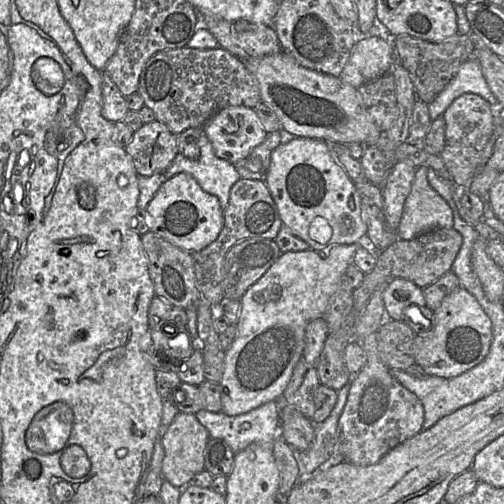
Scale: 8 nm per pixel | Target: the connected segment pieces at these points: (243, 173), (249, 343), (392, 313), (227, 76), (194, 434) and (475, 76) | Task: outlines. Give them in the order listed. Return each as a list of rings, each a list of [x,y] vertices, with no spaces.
[[[281,131],[267,133],[264,141],[247,157],[233,164],[241,178],[265,181],[272,151],[281,144],[281,138]]]
[[[360,243],[328,246],[323,250],[283,252],[267,272],[241,298],[241,312],[236,324],[237,334],[225,351],[224,371],[219,382],[224,414],[247,413],[269,401],[279,401],[291,379],[294,367],[303,358],[306,328],[315,319],[323,318],[331,296],[343,280],[345,271],[353,264]]]
[[[404,278],[391,280],[382,298],[386,315],[396,321],[403,320],[405,309],[411,305],[426,307],[423,289]]]
[[[185,46],[156,53],[142,69],[138,93],[143,98],[144,105],[154,112],[156,120],[164,123],[175,135],[188,129],[203,127],[214,114],[229,106],[245,106],[254,109],[262,102],[258,84],[242,60],[221,46],[214,49]]]
[[[178,412],[167,429],[162,431],[164,480],[180,489],[187,486],[197,473],[204,470],[205,448],[209,439],[207,429],[198,421],[195,414]]]
[[[469,58],[461,64],[447,86],[428,104],[431,120],[442,116],[451,103],[464,93],[478,94],[494,106],[495,110],[502,110],[483,76],[478,59]]]

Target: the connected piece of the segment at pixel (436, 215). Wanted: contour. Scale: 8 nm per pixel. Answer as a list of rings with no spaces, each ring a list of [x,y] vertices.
[[[428,167],[416,168],[397,228],[399,239],[411,240],[420,234],[453,227],[453,215],[448,203],[430,186]]]

